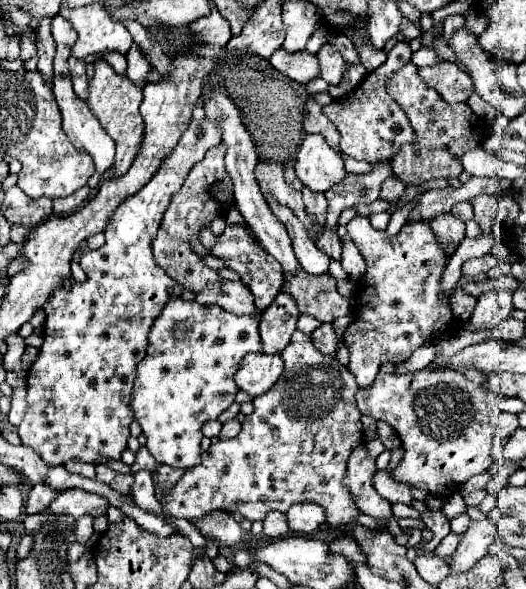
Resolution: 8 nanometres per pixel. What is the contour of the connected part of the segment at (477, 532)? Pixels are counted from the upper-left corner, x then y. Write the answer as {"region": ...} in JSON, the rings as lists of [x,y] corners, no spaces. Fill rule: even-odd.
{"region":[[[482,518],[476,522],[470,522],[470,528],[462,534],[462,540],[454,552],[454,562],[450,564],[452,572],[470,570],[480,558],[488,554],[490,544],[496,540],[496,524],[494,520]]]}

